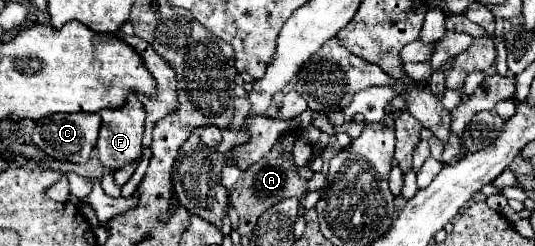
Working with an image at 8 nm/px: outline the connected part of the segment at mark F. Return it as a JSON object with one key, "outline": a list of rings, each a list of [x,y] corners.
{"outline":[[[131,95],[121,111],[99,111],[101,115],[101,131],[97,139],[97,155],[101,163],[109,169],[123,169],[137,161],[141,157],[141,137],[143,137],[143,127],[145,127],[145,107],[143,103]]]}

